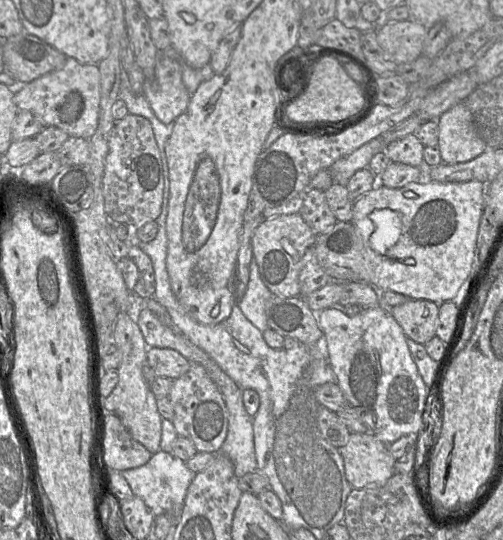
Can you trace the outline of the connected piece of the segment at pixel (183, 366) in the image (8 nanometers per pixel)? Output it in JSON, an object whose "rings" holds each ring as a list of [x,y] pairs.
{"rings":[[[149,347],[146,362],[158,377],[177,379],[191,367],[191,362],[174,349]]]}

